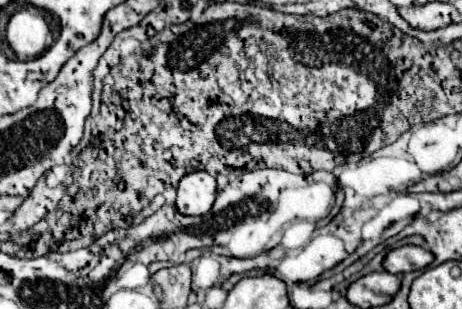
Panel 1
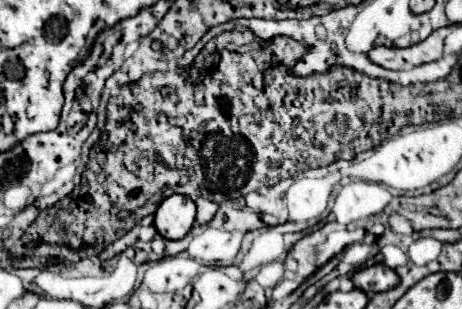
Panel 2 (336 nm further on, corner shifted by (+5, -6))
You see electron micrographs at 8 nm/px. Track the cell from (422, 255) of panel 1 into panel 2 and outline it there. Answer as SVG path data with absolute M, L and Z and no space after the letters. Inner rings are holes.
M375 264L375 266L361 268L359 272L355 272L353 284L365 292L383 292L397 286L399 276L395 270L387 268L385 264Z

